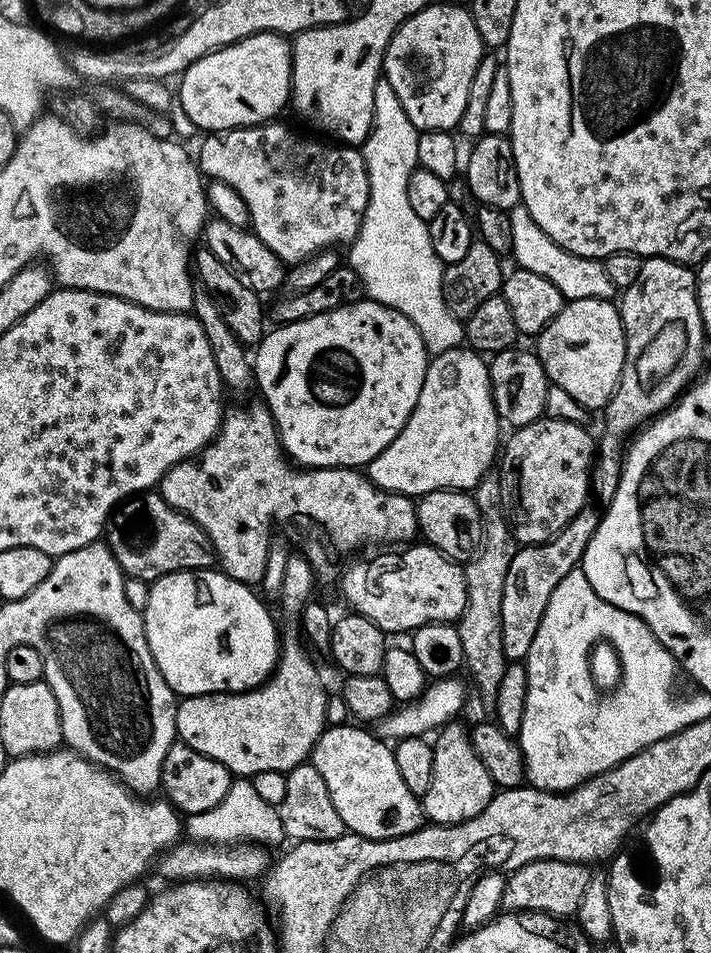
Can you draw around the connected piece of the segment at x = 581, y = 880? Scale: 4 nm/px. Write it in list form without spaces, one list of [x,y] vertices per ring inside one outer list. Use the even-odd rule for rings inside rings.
[[[567,860],[532,861],[513,871],[506,880],[501,907],[505,911],[545,912],[557,918],[575,915],[592,879],[585,863]]]

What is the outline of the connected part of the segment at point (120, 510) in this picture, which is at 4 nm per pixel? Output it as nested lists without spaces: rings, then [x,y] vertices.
[[[137,494],[123,501],[111,517],[106,544],[119,561],[125,577],[147,582],[155,582],[171,572],[215,569],[218,564],[216,547],[207,534],[192,517],[169,506],[159,494]]]

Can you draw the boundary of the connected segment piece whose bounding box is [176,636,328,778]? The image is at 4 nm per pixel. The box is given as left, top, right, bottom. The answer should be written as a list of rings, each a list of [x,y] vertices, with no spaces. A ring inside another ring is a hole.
[[[283,637],[278,652],[278,663],[270,679],[259,688],[246,692],[211,692],[201,696],[185,696],[176,706],[176,734],[183,743],[194,750],[222,762],[240,778],[251,778],[259,772],[289,773],[312,755],[312,748],[324,733],[328,716],[328,696],[324,684],[308,657],[309,649],[294,637]]]

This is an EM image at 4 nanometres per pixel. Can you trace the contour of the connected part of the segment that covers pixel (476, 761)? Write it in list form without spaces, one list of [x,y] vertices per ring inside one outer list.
[[[460,722],[444,725],[434,740],[434,778],[422,796],[425,817],[433,825],[466,822],[482,814],[494,793],[494,783],[482,759],[472,748],[469,733]]]

